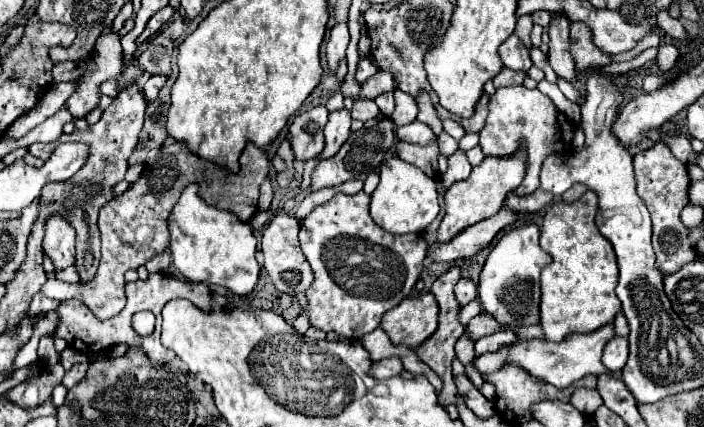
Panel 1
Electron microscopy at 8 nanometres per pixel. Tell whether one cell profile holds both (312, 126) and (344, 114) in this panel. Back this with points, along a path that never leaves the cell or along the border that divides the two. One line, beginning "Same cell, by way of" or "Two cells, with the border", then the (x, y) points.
Two cells, with the border (317, 158), (325, 147), (325, 135), (323, 130), (326, 126), (326, 123), (328, 122), (329, 113)

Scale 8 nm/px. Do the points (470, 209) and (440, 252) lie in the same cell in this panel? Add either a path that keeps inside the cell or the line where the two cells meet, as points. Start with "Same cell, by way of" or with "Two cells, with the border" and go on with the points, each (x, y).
Two cells, with the border (438, 240), (441, 242), (450, 241), (450, 239), (455, 238), (466, 227), (493, 217), (505, 206)

